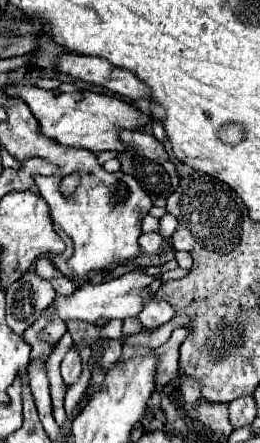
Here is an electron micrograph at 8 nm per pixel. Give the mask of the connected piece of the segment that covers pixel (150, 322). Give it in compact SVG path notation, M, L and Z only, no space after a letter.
M149 286L141 290L141 298L143 298L143 308L135 318L139 320L143 330L153 330L153 328L169 322L177 314L177 310L169 302L157 300L155 292Z

